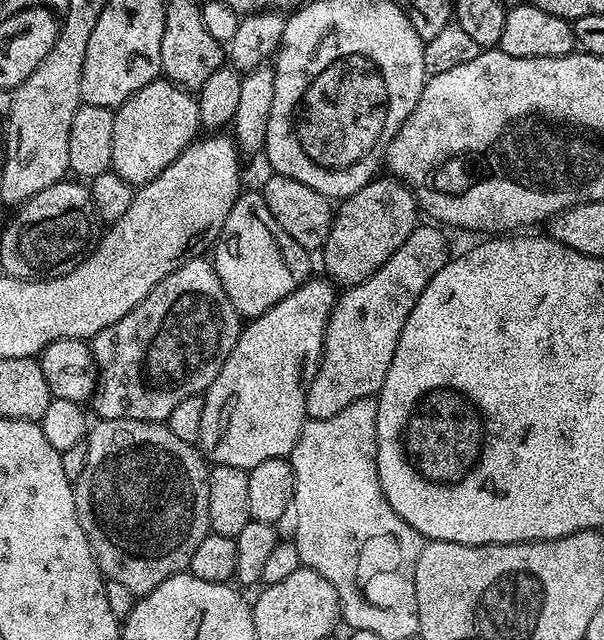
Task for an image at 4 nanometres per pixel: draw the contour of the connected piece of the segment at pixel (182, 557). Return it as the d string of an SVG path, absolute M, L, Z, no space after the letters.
M138 419L97 420L88 430L86 444L88 446L86 468L83 469L82 475L78 475L78 479L74 482L72 494L74 495L74 507L78 515L78 523L82 523L82 531L86 531L86 539L90 543L92 554L98 563L100 572L104 574L107 580L114 583L123 583L131 593L143 595L154 591L154 587L158 587L158 583L170 579L175 573L182 573L187 570L190 559L194 559L194 550L198 547L198 543L202 543L202 539L206 539L206 535L210 531L208 527L208 520L210 519L209 466L206 464L201 450L196 445L182 443L182 439L178 439L178 435L174 435L174 431L170 431L167 424L159 421L139 421Z

